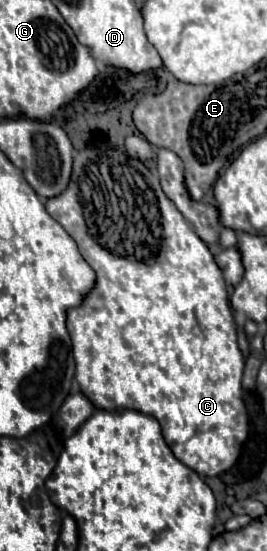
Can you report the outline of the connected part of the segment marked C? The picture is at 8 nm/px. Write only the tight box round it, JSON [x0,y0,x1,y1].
[45,146,249,476]

